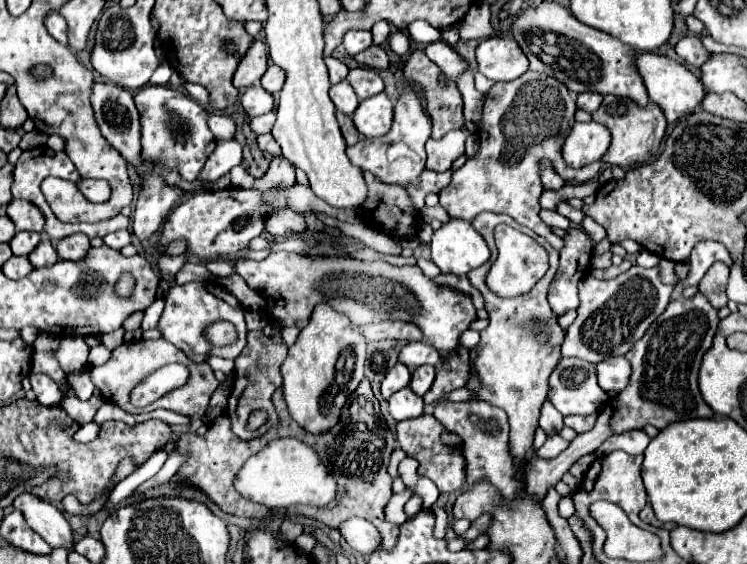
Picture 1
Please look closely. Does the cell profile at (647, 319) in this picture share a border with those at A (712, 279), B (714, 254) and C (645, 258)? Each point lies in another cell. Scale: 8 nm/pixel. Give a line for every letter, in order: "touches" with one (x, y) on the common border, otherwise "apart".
A: apart
B: touches (671, 293)
C: touches (645, 267)

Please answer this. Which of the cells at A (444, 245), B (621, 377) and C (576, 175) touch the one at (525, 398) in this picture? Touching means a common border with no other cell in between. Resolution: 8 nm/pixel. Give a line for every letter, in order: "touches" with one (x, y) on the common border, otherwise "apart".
A: touches (485, 242)
B: apart
C: touches (520, 225)

